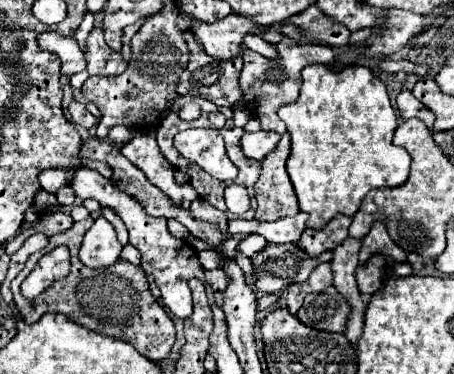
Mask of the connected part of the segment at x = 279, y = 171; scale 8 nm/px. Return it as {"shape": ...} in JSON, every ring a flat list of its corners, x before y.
{"shape":[[285,132,277,148,271,154,267,154,265,160,261,162,263,170,255,184,255,198,259,204,255,210,255,220,259,222,273,222,283,216,291,216,299,212,297,196,285,170,289,150,291,150,291,140,289,140,289,132]]}

